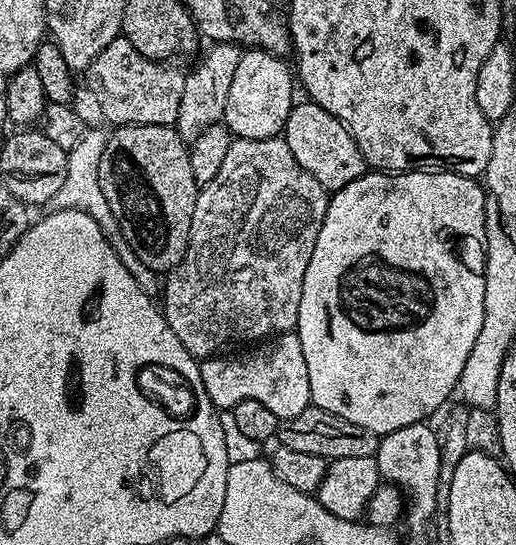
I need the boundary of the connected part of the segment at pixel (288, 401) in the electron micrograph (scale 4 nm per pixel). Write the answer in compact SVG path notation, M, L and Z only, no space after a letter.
M297 332L280 333L269 343L259 344L251 353L234 353L231 357L215 355L205 358L199 364L200 379L204 383L204 391L208 391L208 399L219 411L233 410L236 403L244 399L256 399L256 403L264 403L272 415L280 419L300 415L300 411L311 408L310 388L308 387L308 363L304 363L304 347L300 347Z

